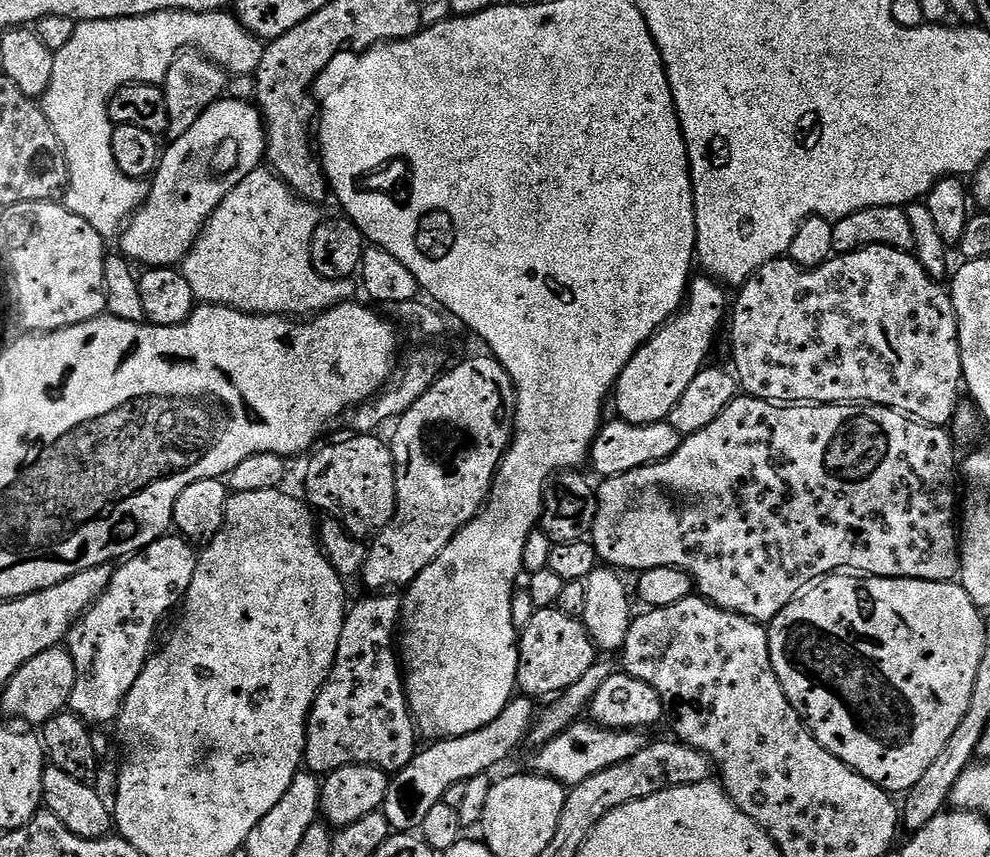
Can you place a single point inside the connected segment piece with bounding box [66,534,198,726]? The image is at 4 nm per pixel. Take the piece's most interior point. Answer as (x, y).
(111, 642)

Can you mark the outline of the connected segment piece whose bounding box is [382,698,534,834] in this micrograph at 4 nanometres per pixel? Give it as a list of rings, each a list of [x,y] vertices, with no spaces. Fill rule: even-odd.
[[[513,698],[494,718],[494,722],[486,722],[482,730],[474,730],[470,734],[449,736],[437,739],[428,749],[417,751],[416,757],[388,781],[386,798],[384,799],[384,817],[390,822],[393,833],[412,834],[420,829],[426,813],[433,806],[438,806],[450,790],[450,786],[462,784],[464,781],[491,773],[523,740],[529,739],[534,711],[533,701],[528,698]]]

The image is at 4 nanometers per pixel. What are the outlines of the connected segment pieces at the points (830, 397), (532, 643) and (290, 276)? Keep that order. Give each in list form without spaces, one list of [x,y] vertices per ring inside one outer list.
[[[875,244],[869,248],[860,248],[856,252],[845,252],[843,254],[833,255],[822,266],[817,268],[799,268],[795,262],[787,258],[771,260],[766,262],[766,266],[762,266],[756,271],[749,280],[745,280],[739,285],[737,296],[734,296],[734,303],[730,308],[730,324],[732,320],[732,364],[731,367],[736,373],[736,379],[740,382],[743,395],[752,396],[755,400],[770,400],[779,402],[785,406],[790,404],[877,404],[883,408],[892,408],[895,412],[903,412],[905,416],[911,416],[913,420],[920,421],[921,424],[929,424],[935,428],[944,428],[951,425],[952,416],[958,407],[958,401],[962,396],[962,362],[960,361],[960,339],[958,338],[958,322],[956,321],[956,311],[952,305],[952,297],[949,289],[945,287],[941,281],[930,278],[930,274],[926,274],[926,270],[922,270],[922,266],[916,261],[912,252],[903,252],[897,248],[887,248],[881,244]]]
[[[556,606],[538,608],[534,618],[530,618],[528,625],[519,633],[518,643],[516,686],[528,698],[552,698],[564,692],[574,686],[574,682],[578,682],[578,678],[582,678],[582,674],[586,674],[598,659],[598,649],[584,628],[583,619],[568,616]]]
[[[267,167],[256,168],[214,210],[200,230],[200,237],[182,261],[182,271],[190,290],[200,304],[221,304],[239,312],[251,312],[254,316],[287,316],[308,318],[324,312],[335,304],[351,301],[356,292],[351,279],[331,280],[322,278],[312,265],[310,246],[314,230],[318,230],[322,213],[315,203],[297,196],[275,172]]]

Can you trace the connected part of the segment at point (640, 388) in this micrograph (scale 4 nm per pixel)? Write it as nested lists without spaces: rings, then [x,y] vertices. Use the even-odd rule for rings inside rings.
[[[707,274],[697,275],[689,283],[686,303],[668,323],[630,358],[626,370],[616,379],[615,415],[631,424],[659,424],[667,421],[670,410],[678,406],[678,398],[686,394],[690,382],[709,363],[712,342],[720,323],[725,323],[726,309],[730,304],[725,285]]]

